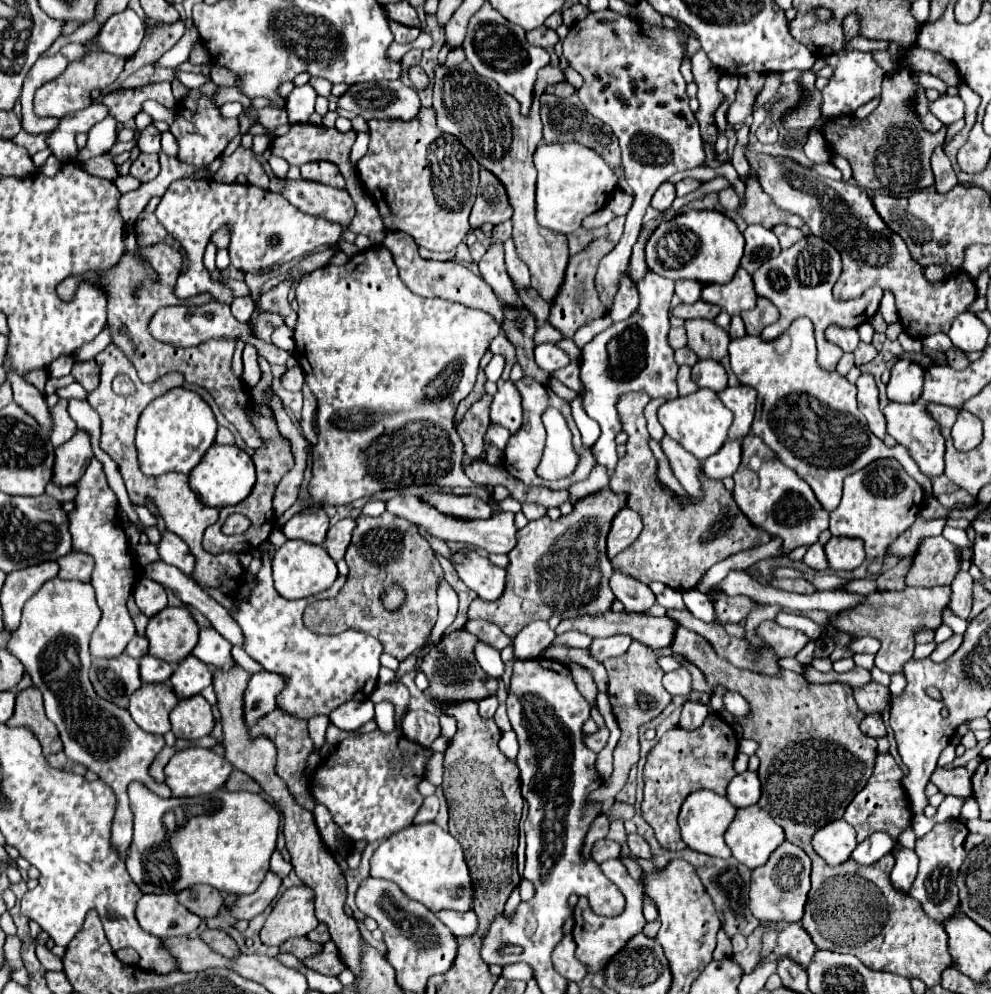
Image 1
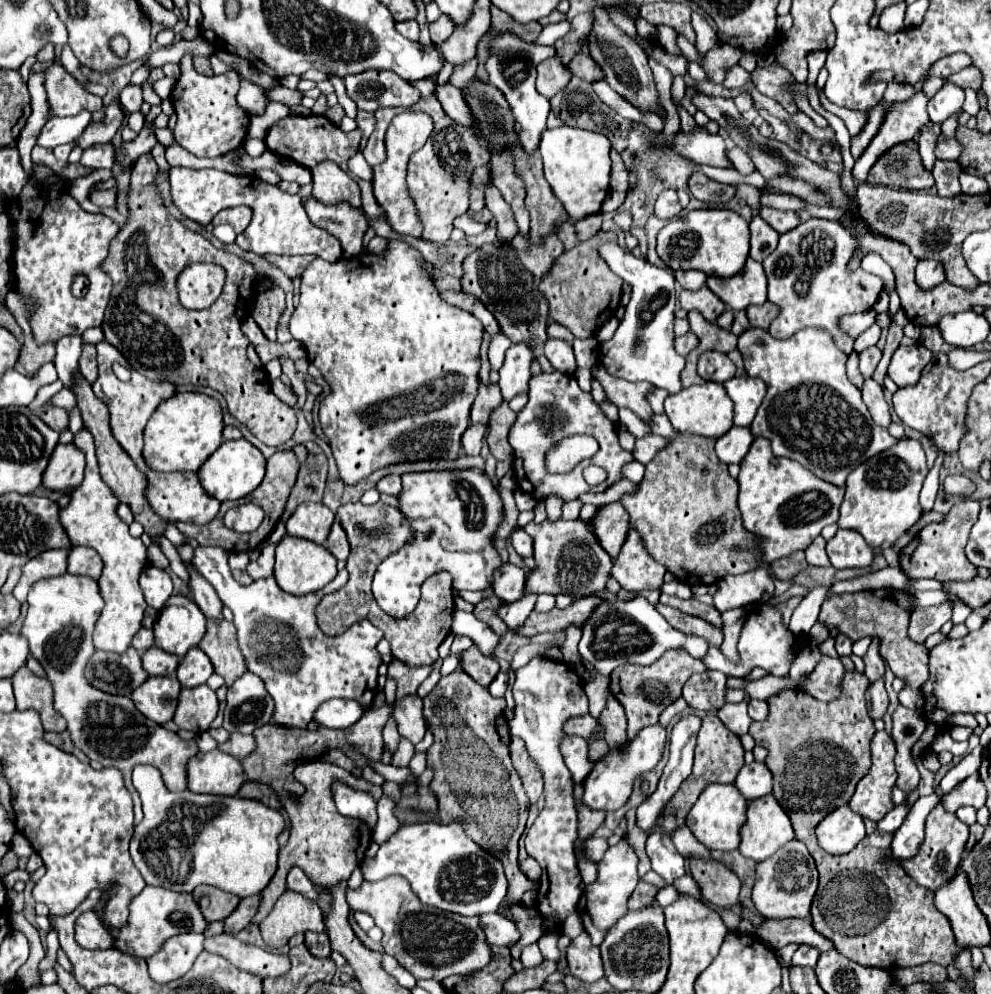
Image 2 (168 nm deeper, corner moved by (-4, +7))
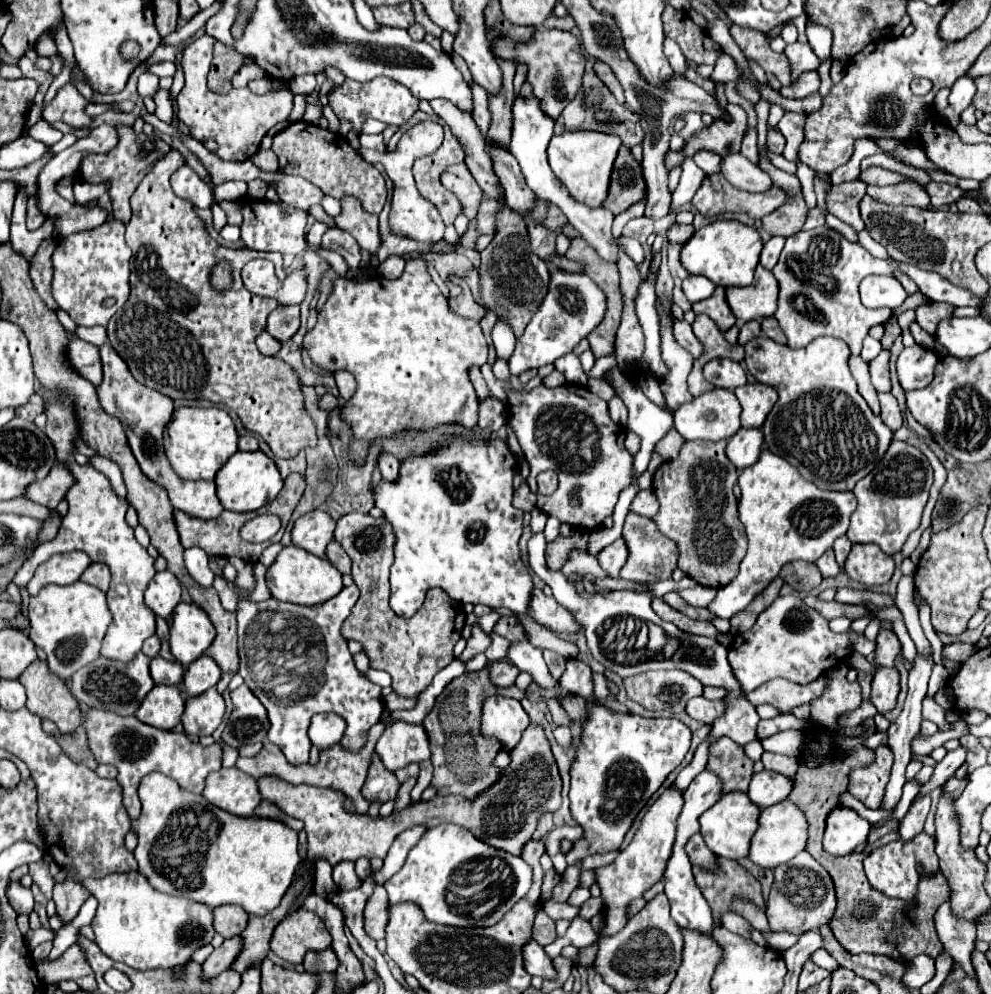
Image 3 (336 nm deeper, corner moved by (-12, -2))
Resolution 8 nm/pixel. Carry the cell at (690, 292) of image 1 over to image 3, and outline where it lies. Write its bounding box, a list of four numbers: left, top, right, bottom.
[682,275,716,303]

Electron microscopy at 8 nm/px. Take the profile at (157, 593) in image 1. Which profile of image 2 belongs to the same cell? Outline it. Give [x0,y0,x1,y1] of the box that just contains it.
[140,566,172,610]

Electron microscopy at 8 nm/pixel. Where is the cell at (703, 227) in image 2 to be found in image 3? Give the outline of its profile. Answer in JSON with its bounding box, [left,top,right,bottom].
[682,221,762,287]

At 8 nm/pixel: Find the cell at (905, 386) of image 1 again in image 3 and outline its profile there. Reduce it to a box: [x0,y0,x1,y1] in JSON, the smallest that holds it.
[898,345,938,391]

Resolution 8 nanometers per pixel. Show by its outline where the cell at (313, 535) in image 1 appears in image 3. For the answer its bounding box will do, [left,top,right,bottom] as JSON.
[292,511,336,557]

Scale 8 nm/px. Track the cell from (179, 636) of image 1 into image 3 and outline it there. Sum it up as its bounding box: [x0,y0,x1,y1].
[168,603,216,667]

